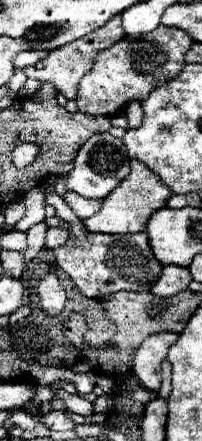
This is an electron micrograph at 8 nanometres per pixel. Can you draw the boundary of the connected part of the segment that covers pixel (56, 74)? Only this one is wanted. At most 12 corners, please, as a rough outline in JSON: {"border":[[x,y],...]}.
{"border":[[121,16],[65,44],[35,66],[27,78],[55,82],[67,100],[93,68],[97,52],[125,36]]}

